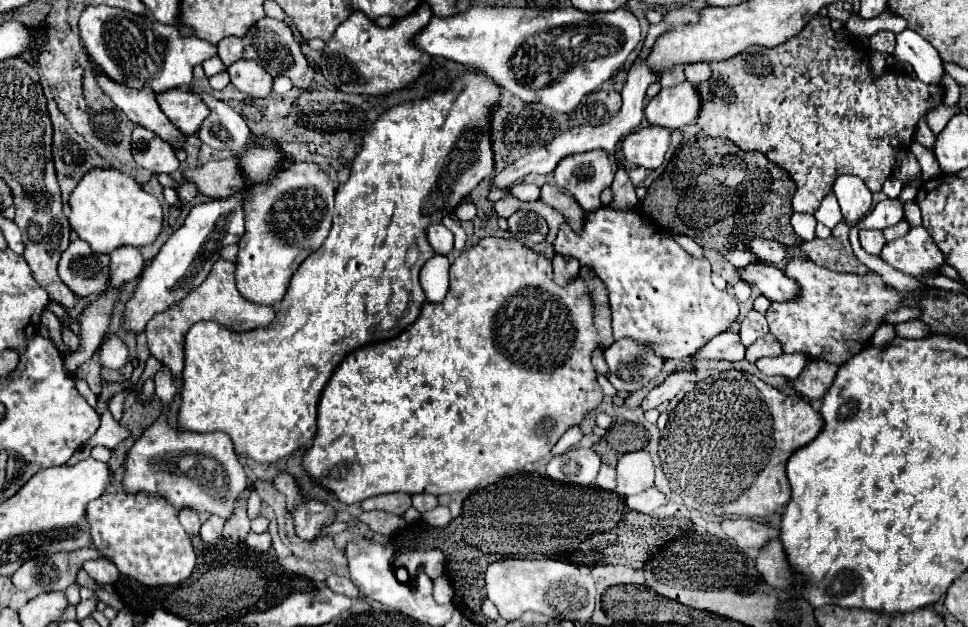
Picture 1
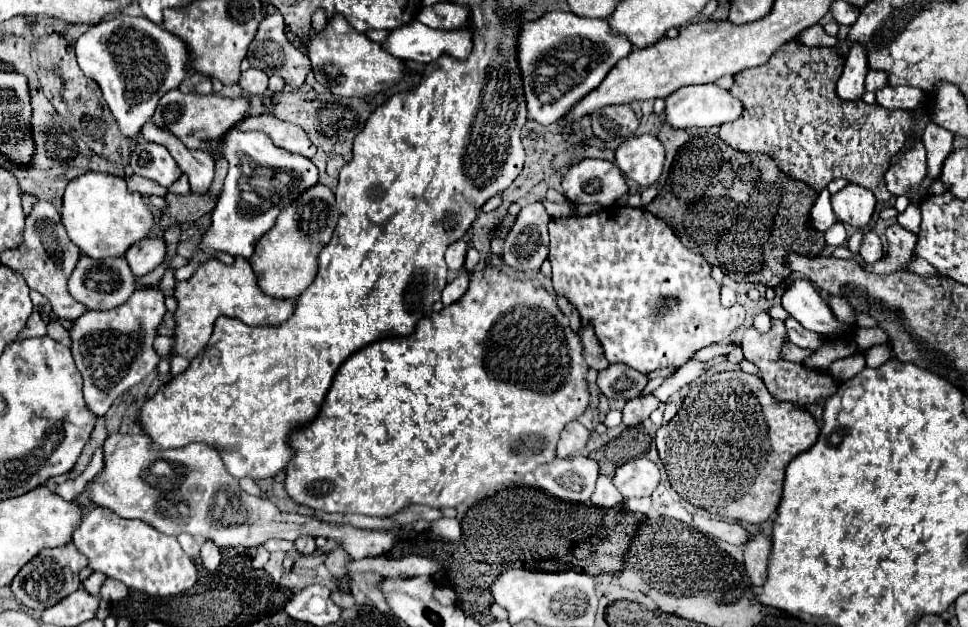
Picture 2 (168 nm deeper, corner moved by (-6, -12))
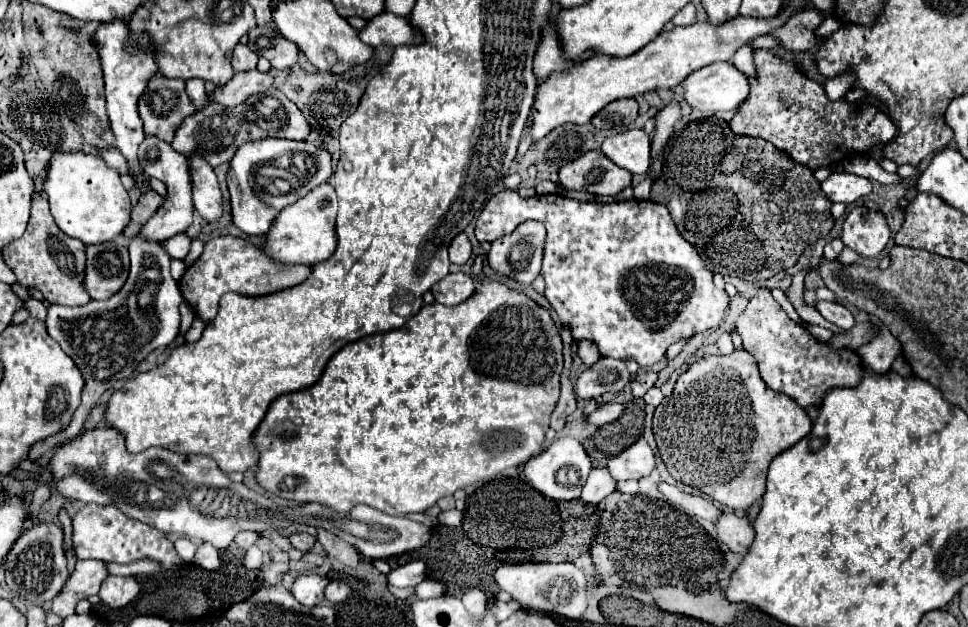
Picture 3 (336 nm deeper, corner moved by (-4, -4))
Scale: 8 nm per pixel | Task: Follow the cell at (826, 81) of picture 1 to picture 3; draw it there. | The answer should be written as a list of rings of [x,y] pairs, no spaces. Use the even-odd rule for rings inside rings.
[[[754,49],[752,57],[754,57],[756,73],[748,75],[750,95],[728,123],[732,133],[766,139],[766,141],[774,143],[776,147],[780,147],[780,151],[784,151],[792,161],[806,165],[812,171],[816,171],[820,167],[838,165],[844,157],[848,157],[852,153],[868,153],[872,147],[886,145],[894,139],[896,125],[888,117],[888,113],[884,113],[882,109],[878,109],[866,101],[854,101],[854,103],[850,103],[846,99],[830,101],[826,97],[824,85],[818,81],[810,81],[802,73],[802,69],[796,61],[786,61],[768,49]]]

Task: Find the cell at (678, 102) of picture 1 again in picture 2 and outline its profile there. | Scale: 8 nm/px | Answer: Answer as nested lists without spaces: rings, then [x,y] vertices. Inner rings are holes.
[[[710,83],[710,85],[688,85],[688,87],[674,91],[666,99],[664,121],[676,129],[680,129],[680,127],[712,127],[712,125],[722,125],[726,121],[734,121],[740,115],[742,115],[740,99],[734,99],[734,95],[730,95],[728,89],[722,89],[716,83]]]

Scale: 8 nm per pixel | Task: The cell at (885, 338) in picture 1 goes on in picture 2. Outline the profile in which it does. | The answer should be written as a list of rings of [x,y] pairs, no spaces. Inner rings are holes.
[[[874,345],[874,347],[870,347],[866,351],[864,357],[866,357],[866,365],[868,367],[880,367],[892,357],[892,351],[890,351],[888,345]]]

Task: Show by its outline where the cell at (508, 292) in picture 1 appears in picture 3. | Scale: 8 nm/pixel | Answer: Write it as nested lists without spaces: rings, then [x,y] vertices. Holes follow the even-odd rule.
[[[482,279],[480,287],[466,301],[446,307],[440,303],[424,305],[408,323],[388,333],[376,333],[374,337],[360,339],[344,345],[330,361],[324,375],[314,387],[304,393],[284,395],[268,409],[264,423],[256,431],[256,447],[260,451],[260,463],[256,479],[272,495],[296,501],[296,503],[324,503],[332,511],[348,513],[356,503],[370,505],[388,515],[406,515],[414,511],[426,511],[436,505],[438,499],[454,495],[463,489],[470,496],[483,485],[497,478],[512,478],[512,467],[524,465],[532,455],[538,455],[544,447],[544,435],[550,427],[550,415],[560,397],[560,373],[562,373],[562,339],[560,329],[552,321],[550,313],[540,307],[526,293],[514,291],[496,279]]]

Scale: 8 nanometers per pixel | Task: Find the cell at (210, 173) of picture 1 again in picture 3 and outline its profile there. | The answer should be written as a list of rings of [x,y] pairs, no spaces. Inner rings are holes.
[[[146,187],[146,189],[144,189],[144,195],[142,195],[140,201],[138,201],[138,205],[132,209],[132,223],[128,225],[128,231],[124,231],[124,235],[126,235],[126,237],[136,235],[136,233],[144,227],[144,223],[162,207],[164,199],[166,199],[166,197],[158,195],[152,187]]]

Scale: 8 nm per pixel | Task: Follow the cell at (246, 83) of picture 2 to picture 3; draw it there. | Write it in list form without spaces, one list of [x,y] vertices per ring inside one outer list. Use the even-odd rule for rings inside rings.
[[[238,43],[234,53],[232,53],[232,67],[234,67],[234,71],[246,73],[246,71],[256,69],[256,65],[258,65],[258,55],[254,51],[250,51],[246,45]]]

